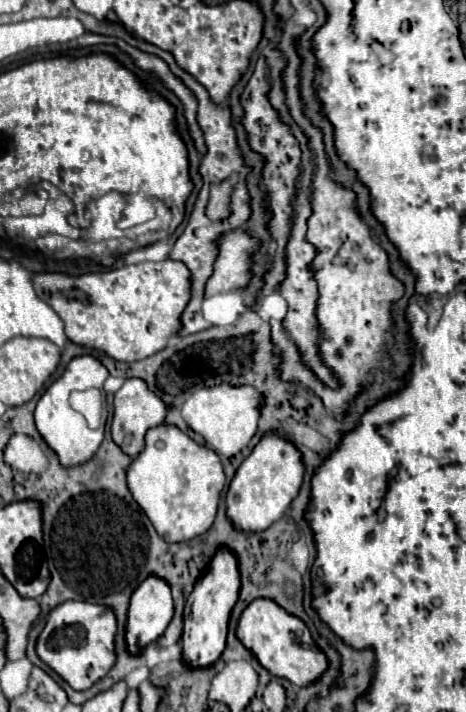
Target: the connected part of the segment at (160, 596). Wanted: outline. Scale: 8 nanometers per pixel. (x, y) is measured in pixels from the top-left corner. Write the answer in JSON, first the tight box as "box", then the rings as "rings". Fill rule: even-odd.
{"box":[125,576,173,656],"rings":[[[149,576],[147,580],[139,584],[139,588],[131,596],[131,604],[127,612],[127,626],[125,626],[125,640],[127,640],[129,654],[139,656],[149,644],[157,642],[161,634],[165,632],[167,624],[171,622],[171,616],[173,616],[173,600],[171,600],[169,586],[163,580]]]}

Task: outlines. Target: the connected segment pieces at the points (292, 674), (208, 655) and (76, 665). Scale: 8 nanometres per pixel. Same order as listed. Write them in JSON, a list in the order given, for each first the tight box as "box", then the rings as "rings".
[{"box":[237,600,327,686],"rings":[[[253,600],[243,610],[237,624],[237,638],[267,672],[285,678],[295,686],[307,686],[315,682],[327,668],[327,658],[313,644],[311,632],[305,628],[305,624],[271,600]]]},{"box":[181,548,239,668],"rings":[[[219,548],[213,562],[209,564],[209,570],[199,578],[199,582],[195,584],[195,588],[189,594],[187,604],[185,604],[181,658],[189,668],[209,668],[219,660],[219,656],[225,648],[229,612],[231,612],[233,604],[237,602],[237,592],[239,592],[237,558],[233,556],[233,552],[225,552],[225,548]]]},{"box":[37,600,117,690],"rings":[[[67,600],[51,608],[45,626],[37,638],[37,656],[53,668],[73,690],[87,690],[103,678],[115,662],[117,622],[111,608]]]}]

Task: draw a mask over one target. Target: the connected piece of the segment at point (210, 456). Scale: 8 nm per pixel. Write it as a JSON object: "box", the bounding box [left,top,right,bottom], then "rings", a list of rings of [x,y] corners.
{"box":[127,424,225,542],"rings":[[[161,424],[147,432],[145,450],[127,470],[127,484],[163,540],[187,542],[211,528],[225,486],[225,474],[213,450],[197,444],[179,428]]]}

